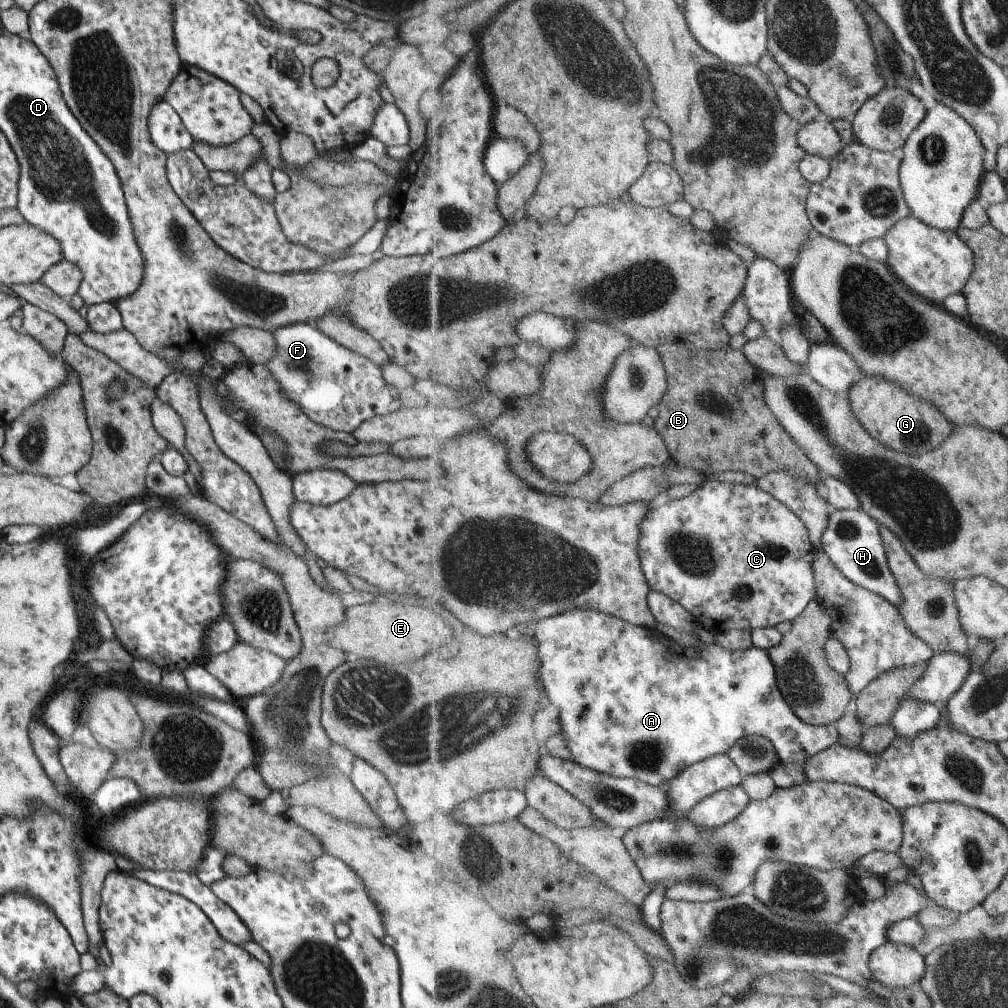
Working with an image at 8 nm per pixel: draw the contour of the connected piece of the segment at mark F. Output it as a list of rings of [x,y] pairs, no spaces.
[[[309,322],[281,327],[271,334],[277,352],[265,366],[309,420],[352,434],[363,421],[400,408],[399,390],[385,382],[378,366],[345,350]]]

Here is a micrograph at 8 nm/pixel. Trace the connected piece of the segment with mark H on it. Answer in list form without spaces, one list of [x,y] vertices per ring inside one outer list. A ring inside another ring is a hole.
[[[835,508],[830,514],[828,527],[822,538],[823,551],[829,555],[835,566],[847,578],[852,579],[854,583],[870,590],[872,593],[880,594],[898,609],[901,609],[904,605],[904,596],[902,590],[899,589],[900,586],[897,584],[894,572],[891,570],[883,537],[881,536],[880,525],[862,508]]]

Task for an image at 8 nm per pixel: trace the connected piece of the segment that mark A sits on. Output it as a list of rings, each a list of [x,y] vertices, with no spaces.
[[[575,609],[567,614],[555,615],[553,618],[541,619],[535,629],[535,636],[540,650],[541,668],[539,668],[539,681],[548,703],[557,706],[559,709],[559,722],[561,730],[568,736],[568,745],[572,750],[573,759],[583,766],[591,767],[598,773],[613,775],[617,778],[641,779],[647,784],[668,788],[668,782],[675,778],[679,773],[704,761],[709,757],[716,757],[728,753],[742,738],[751,735],[761,735],[769,738],[776,746],[781,761],[807,761],[816,754],[831,748],[840,742],[840,730],[836,724],[818,727],[805,722],[785,700],[781,692],[777,675],[776,666],[772,661],[768,650],[760,649],[755,646],[744,651],[736,651],[723,647],[721,644],[709,645],[707,647],[698,646],[694,648],[681,647],[669,637],[661,634],[657,629],[650,629],[639,625],[625,622],[623,619],[598,611],[597,609]]]

